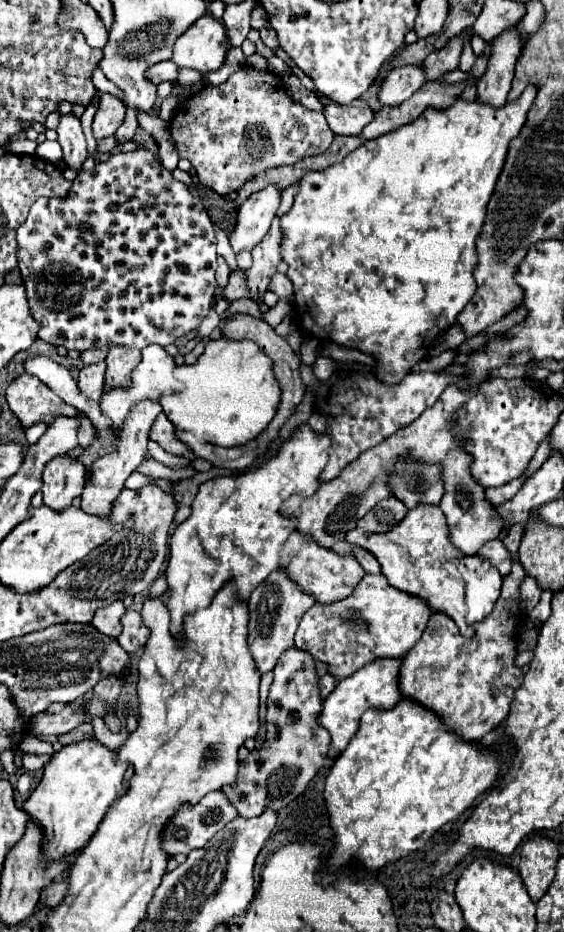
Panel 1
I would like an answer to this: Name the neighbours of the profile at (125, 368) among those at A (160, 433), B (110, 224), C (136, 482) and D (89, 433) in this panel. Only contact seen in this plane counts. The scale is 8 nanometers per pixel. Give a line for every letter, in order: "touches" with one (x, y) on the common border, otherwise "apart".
A: apart
B: touches (125, 345)
C: apart
D: apart

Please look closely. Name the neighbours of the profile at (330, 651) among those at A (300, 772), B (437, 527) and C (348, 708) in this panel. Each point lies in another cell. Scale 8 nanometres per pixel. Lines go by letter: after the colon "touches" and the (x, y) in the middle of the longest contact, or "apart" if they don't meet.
A: touches (305, 651)
B: touches (406, 592)
C: touches (369, 663)

